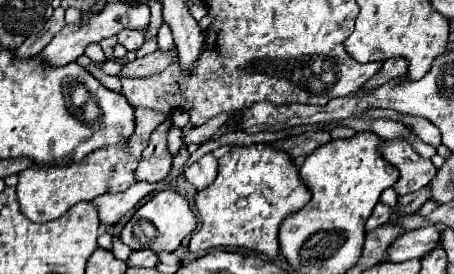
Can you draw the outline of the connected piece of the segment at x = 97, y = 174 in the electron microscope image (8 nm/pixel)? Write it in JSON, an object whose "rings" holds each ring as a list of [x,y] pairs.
{"rings":[[[134,107],[134,133],[126,143],[118,147],[102,147],[98,151],[92,151],[92,155],[86,155],[82,163],[66,163],[62,167],[38,167],[32,165],[18,173],[18,201],[20,201],[20,211],[34,223],[46,223],[62,217],[72,205],[80,201],[92,201],[104,193],[118,193],[126,191],[130,185],[136,183],[134,171],[142,159],[142,151],[146,149],[150,141],[150,133],[166,119],[166,115],[152,111],[152,109],[142,109]]]}

